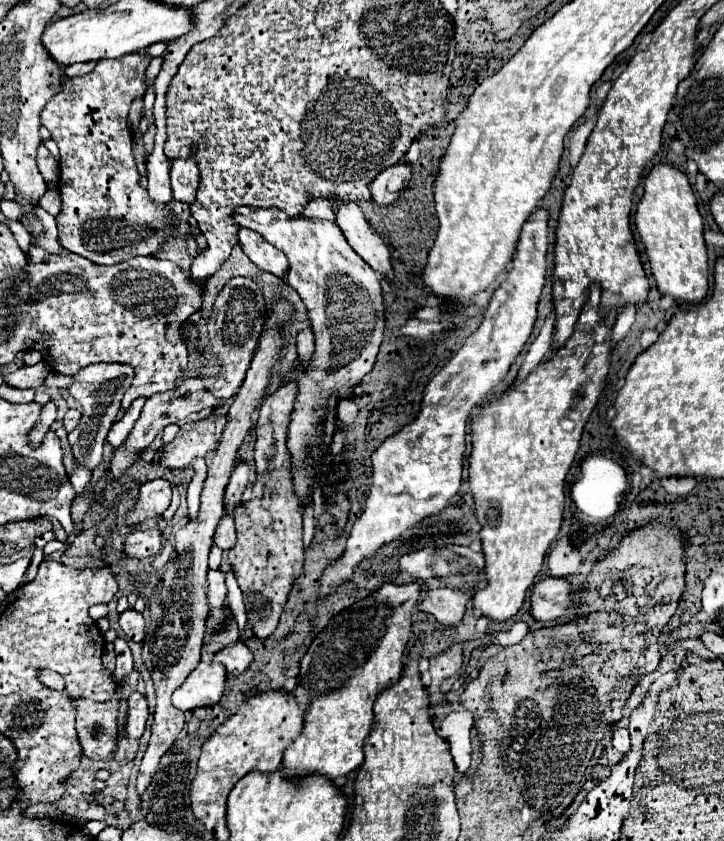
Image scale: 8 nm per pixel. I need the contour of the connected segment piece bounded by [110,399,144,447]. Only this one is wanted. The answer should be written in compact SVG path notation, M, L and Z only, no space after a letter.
M134 399L132 405L126 409L124 417L112 425L112 429L110 429L110 445L120 447L124 443L126 435L130 433L130 429L134 427L134 423L136 423L140 411L142 411L142 405L144 405L144 399Z

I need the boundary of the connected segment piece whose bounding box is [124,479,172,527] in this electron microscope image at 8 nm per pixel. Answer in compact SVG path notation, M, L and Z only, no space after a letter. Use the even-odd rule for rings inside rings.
M152 479L152 481L142 483L134 507L130 511L126 511L126 515L124 515L126 525L136 527L148 517L162 515L166 511L166 507L170 505L170 499L172 499L172 491L170 491L168 481Z

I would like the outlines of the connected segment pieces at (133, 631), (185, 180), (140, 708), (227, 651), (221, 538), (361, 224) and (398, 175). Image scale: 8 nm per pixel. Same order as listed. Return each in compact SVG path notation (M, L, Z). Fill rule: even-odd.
M128 609L120 613L118 625L122 627L126 639L130 641L142 641L144 639L144 617L136 609Z
M192 147L190 157L186 159L174 159L170 169L170 181L172 181L172 193L174 199L192 203L198 189L198 167L196 167L196 147Z
M134 691L126 699L126 703L128 703L128 713L126 713L126 725L124 725L122 737L138 739L142 735L146 719L148 719L148 703L146 703L144 695L138 691Z
M236 641L236 643L230 643L230 647L220 649L214 655L214 661L222 663L228 675L240 675L252 663L252 653L242 641Z
M226 515L226 523L220 523L216 529L214 545L220 549L230 549L234 545L234 523L228 515Z
M330 199L334 203L336 213L336 225L344 233L348 245L378 273L384 277L392 277L392 265L390 265L390 251L386 243L380 239L378 233L372 231L368 221L364 219L362 209L348 201L342 203L338 199Z
M402 161L384 169L368 187L372 191L372 203L378 207L392 203L394 199L398 199L400 191L408 185L408 181L410 181L410 167L404 165Z

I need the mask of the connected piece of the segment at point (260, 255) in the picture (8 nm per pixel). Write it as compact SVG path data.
M240 229L238 231L238 245L242 247L242 251L248 255L248 259L258 269L274 273L276 277L284 277L284 273L288 269L288 259L284 257L282 251L272 247L258 233L254 233L250 229Z

